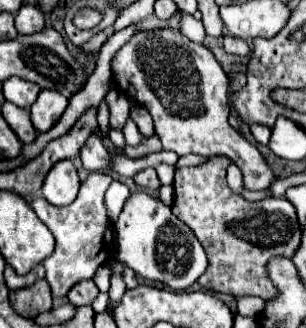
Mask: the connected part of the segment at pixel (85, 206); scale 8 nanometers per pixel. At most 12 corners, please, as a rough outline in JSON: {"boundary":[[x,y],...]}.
{"boundary":[[91,172],[73,204],[45,198],[35,214],[53,232],[43,262],[55,298],[93,280],[112,257],[103,204],[112,181]]}

